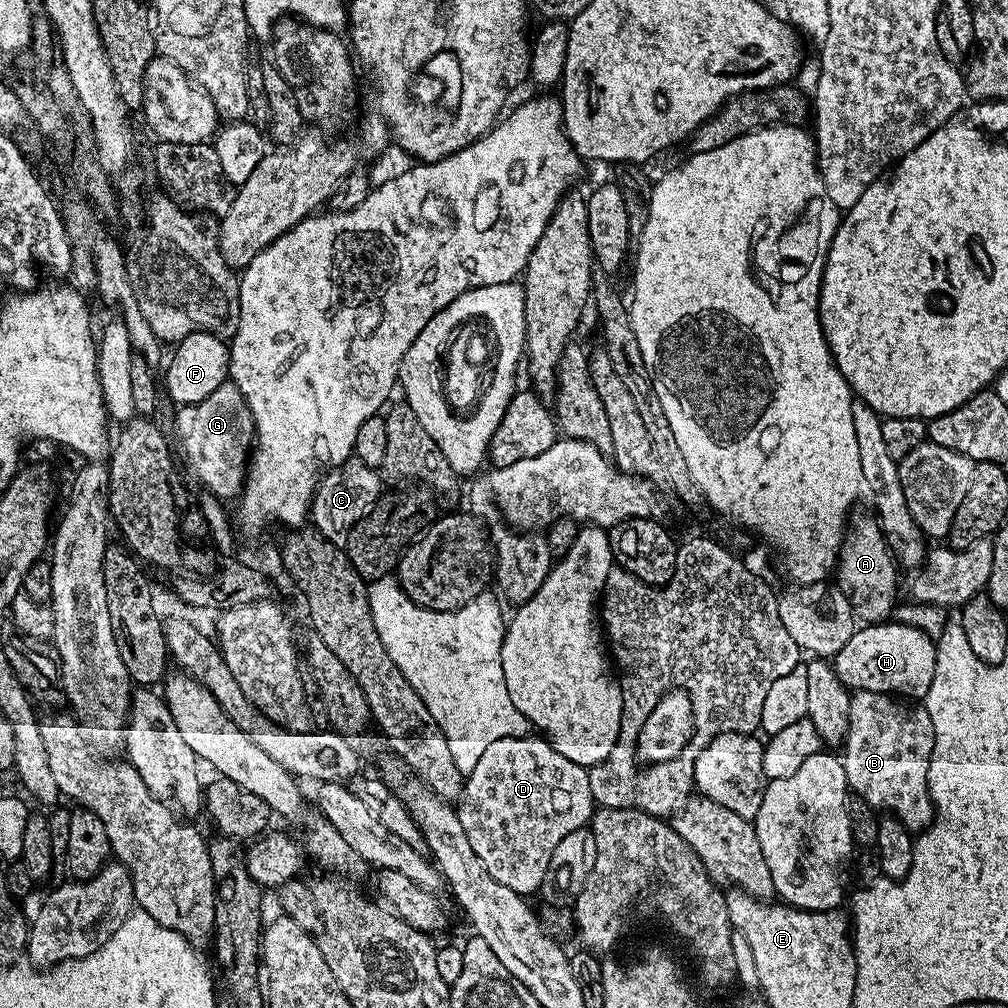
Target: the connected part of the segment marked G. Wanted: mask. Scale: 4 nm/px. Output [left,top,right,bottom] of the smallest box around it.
[176,382,254,498]

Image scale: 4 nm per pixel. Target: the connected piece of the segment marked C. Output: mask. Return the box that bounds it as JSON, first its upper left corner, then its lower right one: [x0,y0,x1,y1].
[310,458,382,546]

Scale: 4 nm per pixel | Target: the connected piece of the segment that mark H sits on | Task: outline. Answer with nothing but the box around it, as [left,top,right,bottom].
[834,623,936,698]

